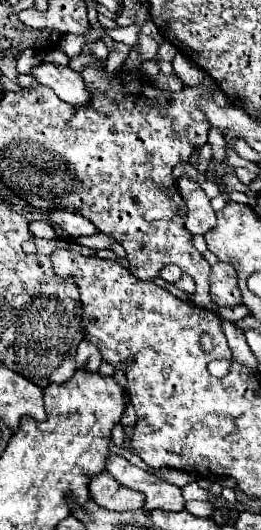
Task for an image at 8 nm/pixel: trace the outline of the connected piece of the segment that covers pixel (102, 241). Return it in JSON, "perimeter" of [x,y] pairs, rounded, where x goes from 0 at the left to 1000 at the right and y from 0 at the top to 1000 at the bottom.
{"perimeter":[[[391,440],[349,445],[310,445],[303,451],[272,451],[287,458],[310,458],[310,462],[333,462],[333,466],[364,466],[364,470],[418,470],[418,466],[444,457],[444,453]]]}

